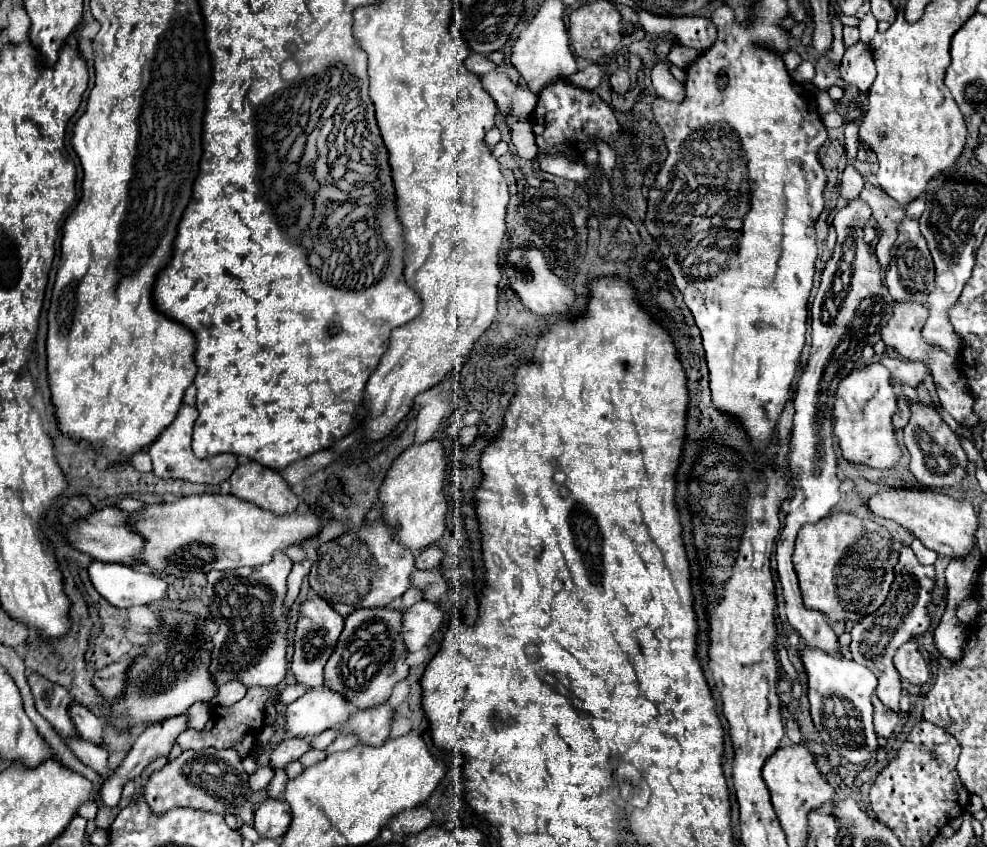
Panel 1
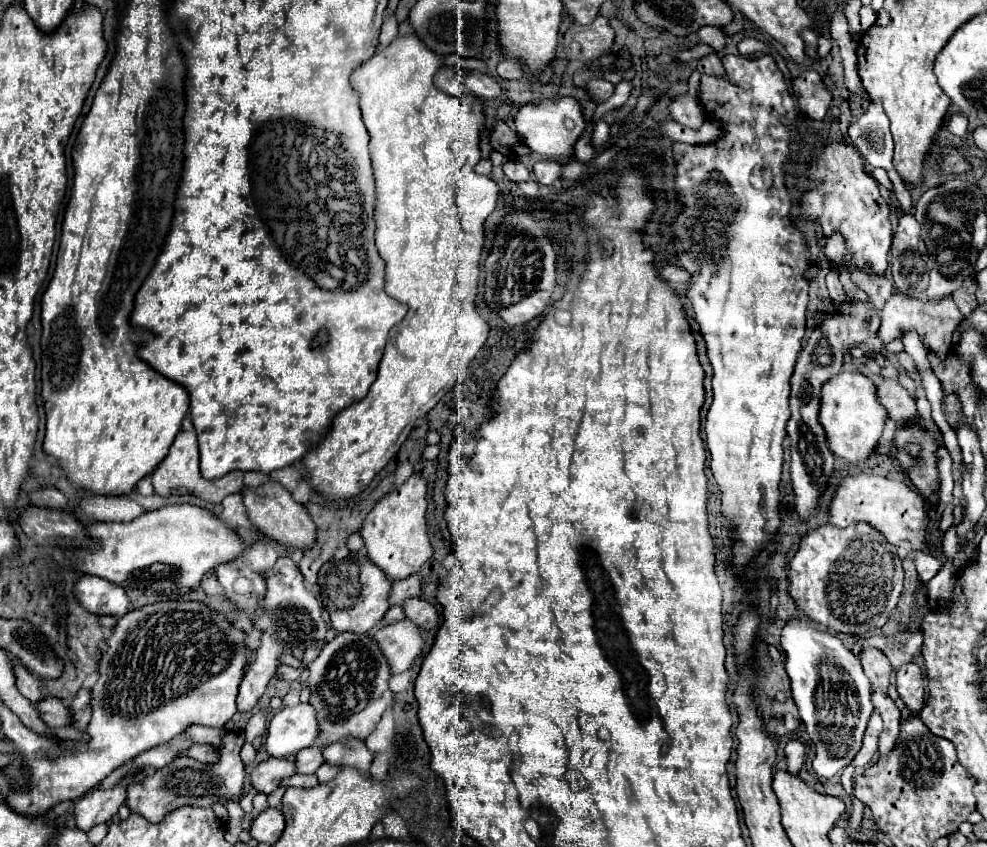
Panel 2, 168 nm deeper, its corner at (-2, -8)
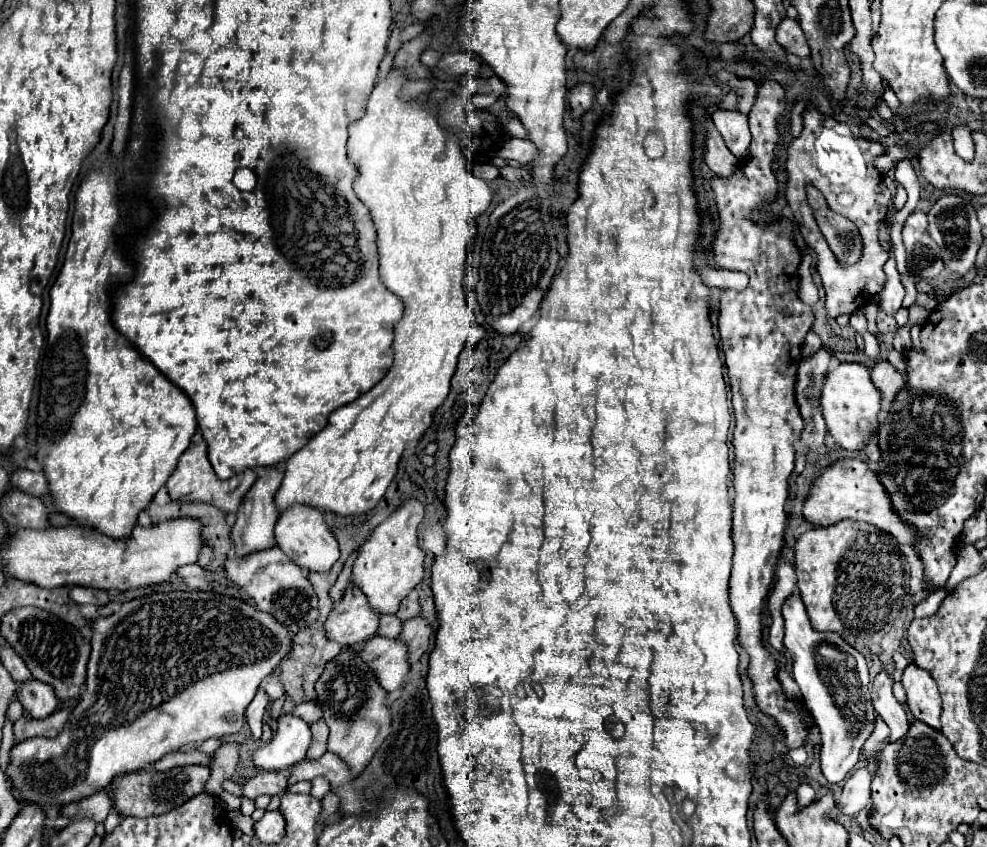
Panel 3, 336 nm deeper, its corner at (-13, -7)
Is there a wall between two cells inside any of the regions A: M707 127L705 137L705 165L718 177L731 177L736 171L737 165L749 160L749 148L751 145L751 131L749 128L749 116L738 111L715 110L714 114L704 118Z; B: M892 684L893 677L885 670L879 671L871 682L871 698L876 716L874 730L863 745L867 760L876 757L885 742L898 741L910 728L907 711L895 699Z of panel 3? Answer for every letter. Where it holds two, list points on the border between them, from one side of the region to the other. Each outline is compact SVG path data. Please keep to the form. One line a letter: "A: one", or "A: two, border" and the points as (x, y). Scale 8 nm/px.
A: two, border (711, 116), (711, 121), (723, 139), (725, 146), (740, 162)
B: two, border (876, 715), (884, 721), (888, 728), (888, 740)

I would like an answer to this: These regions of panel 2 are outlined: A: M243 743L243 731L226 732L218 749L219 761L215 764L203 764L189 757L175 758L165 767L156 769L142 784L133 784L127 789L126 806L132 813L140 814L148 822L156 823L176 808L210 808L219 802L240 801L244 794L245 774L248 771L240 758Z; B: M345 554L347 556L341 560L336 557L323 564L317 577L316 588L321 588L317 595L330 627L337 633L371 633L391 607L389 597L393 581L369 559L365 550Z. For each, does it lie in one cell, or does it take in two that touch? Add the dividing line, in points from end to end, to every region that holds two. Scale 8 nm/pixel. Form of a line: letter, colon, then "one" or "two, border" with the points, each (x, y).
A: one
B: one

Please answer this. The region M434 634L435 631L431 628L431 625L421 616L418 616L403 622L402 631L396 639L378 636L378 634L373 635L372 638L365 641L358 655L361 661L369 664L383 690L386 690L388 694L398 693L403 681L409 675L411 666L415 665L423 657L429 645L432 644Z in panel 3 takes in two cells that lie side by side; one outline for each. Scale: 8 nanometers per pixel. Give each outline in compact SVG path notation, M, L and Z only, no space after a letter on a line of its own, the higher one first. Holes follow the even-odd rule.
M421 616L403 622L402 631L397 639L400 639L408 648L408 663L413 666L417 663L425 651L432 644L435 631L431 625Z
M375 634L365 641L358 655L369 664L383 690L388 694L398 693L411 668L407 660L408 648L400 639Z

